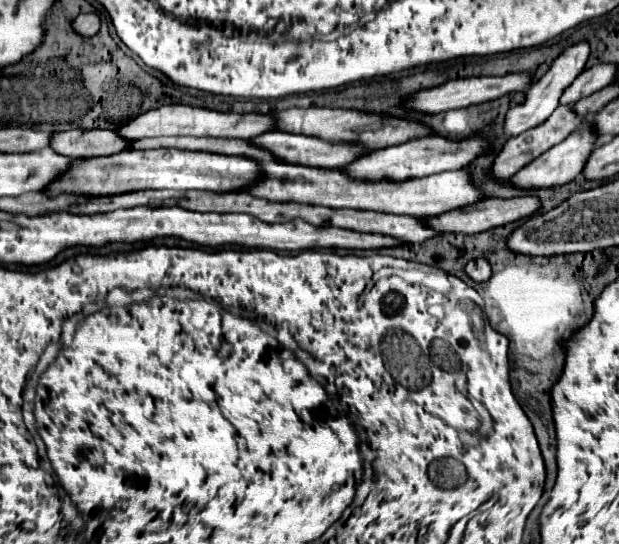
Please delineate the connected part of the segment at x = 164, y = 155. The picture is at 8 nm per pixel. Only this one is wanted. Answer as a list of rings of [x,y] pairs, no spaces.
[[[132,150],[100,158],[78,158],[54,182],[46,186],[48,196],[82,194],[82,196],[116,196],[136,190],[210,190],[230,192],[258,180],[258,162],[240,156],[222,156],[208,152],[184,150]]]

